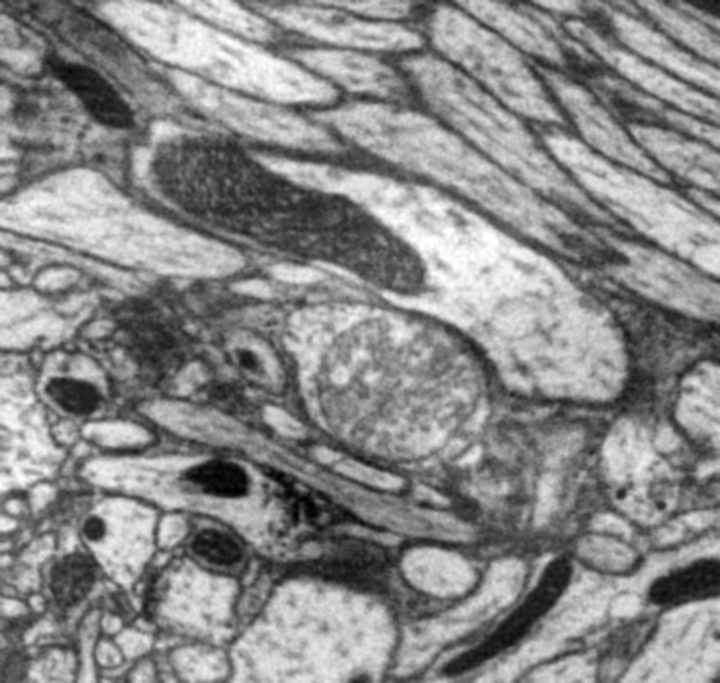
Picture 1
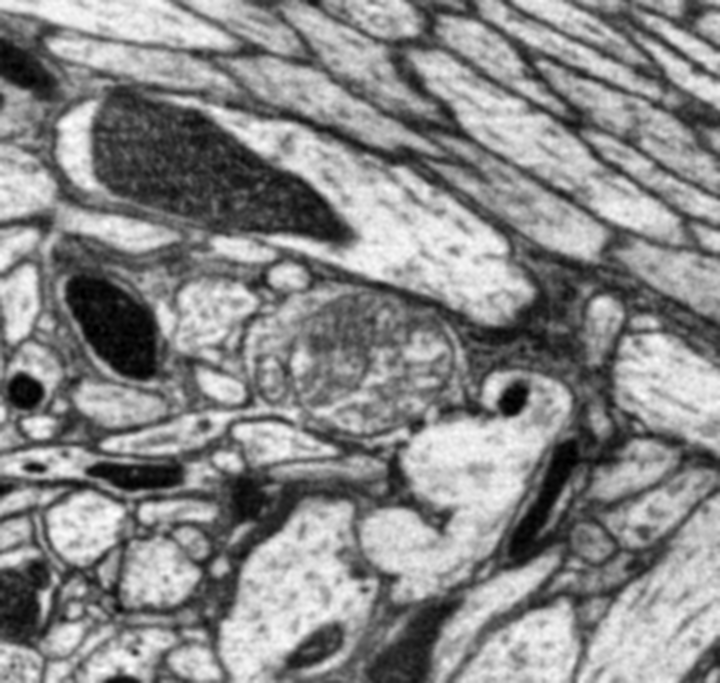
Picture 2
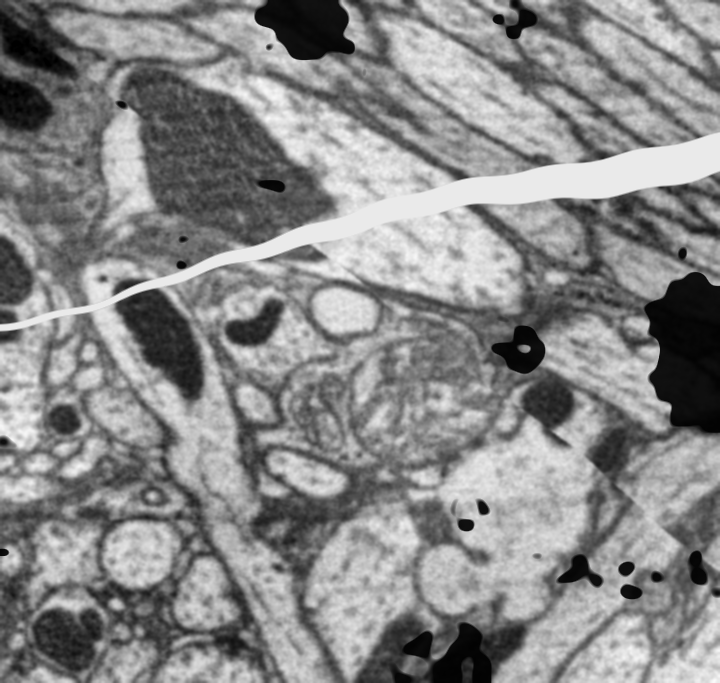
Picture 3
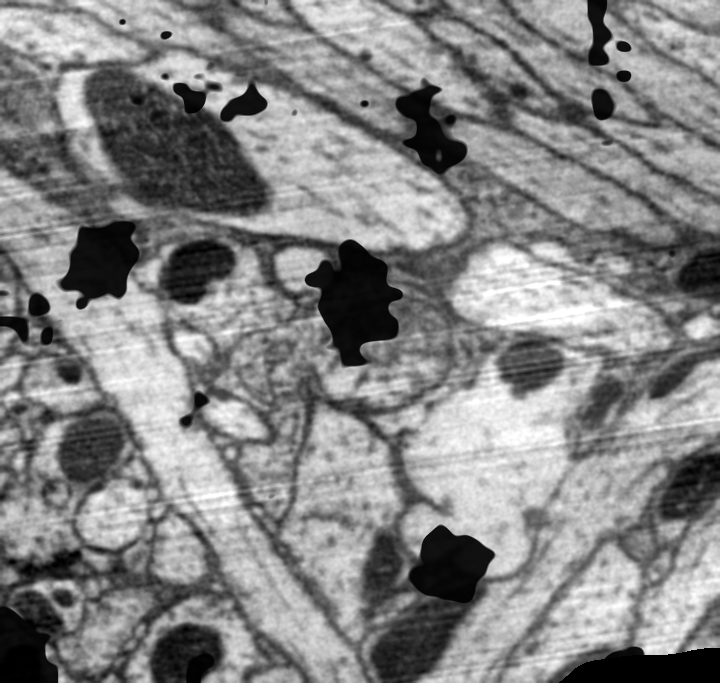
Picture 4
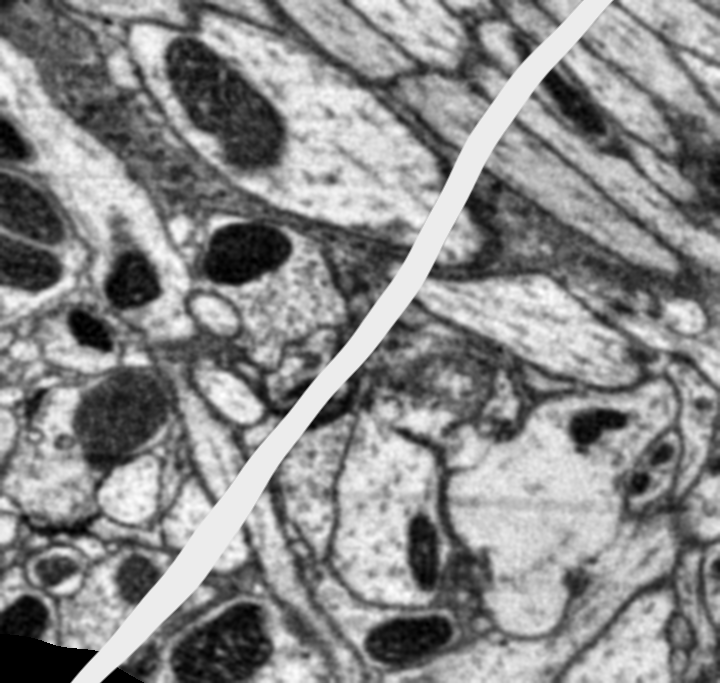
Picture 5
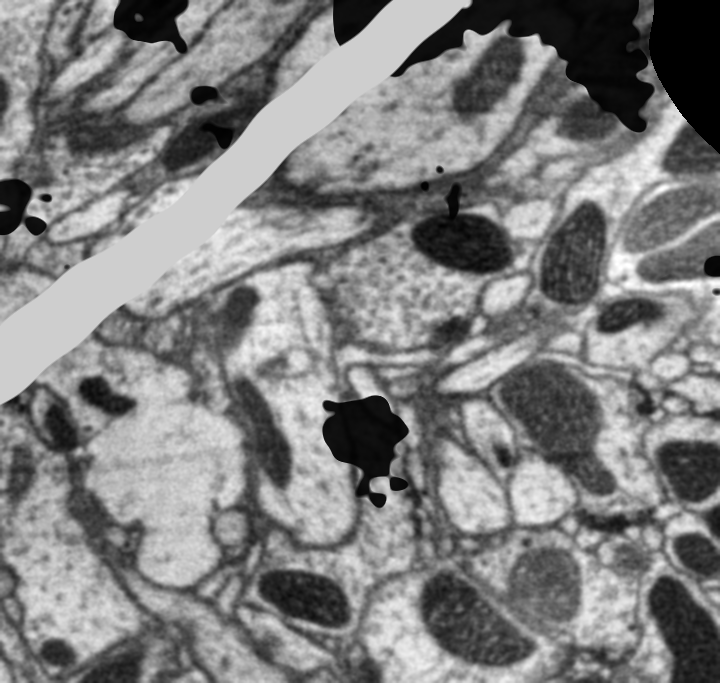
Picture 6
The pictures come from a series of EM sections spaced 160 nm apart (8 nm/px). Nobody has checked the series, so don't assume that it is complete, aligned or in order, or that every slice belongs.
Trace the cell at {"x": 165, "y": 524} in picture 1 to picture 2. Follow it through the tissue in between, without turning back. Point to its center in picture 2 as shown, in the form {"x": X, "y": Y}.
{"x": 152, "y": 514}

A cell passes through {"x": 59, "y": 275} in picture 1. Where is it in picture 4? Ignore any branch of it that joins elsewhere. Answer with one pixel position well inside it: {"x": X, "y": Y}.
{"x": 9, "y": 373}

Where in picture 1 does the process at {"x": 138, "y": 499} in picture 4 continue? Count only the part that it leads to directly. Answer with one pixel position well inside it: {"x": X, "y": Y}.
{"x": 121, "y": 532}

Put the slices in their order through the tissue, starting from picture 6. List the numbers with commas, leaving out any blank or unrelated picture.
6, 5, 4, 3, 2, 1

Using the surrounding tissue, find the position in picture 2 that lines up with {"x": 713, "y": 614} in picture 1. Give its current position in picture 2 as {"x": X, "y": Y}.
{"x": 672, "y": 594}

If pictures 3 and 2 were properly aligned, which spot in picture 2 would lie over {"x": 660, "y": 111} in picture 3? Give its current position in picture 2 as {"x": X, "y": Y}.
{"x": 631, "y": 109}

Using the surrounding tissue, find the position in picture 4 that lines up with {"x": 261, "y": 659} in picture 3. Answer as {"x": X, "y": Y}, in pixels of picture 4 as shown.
{"x": 235, "y": 621}

